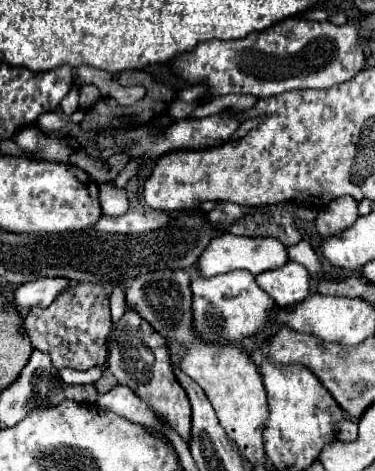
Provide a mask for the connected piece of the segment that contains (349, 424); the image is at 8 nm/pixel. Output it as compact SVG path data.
M344 419L344 421L338 423L336 433L338 433L340 441L346 441L346 443L348 441L356 441L356 437L358 437L358 425L354 421L350 421L350 419Z

